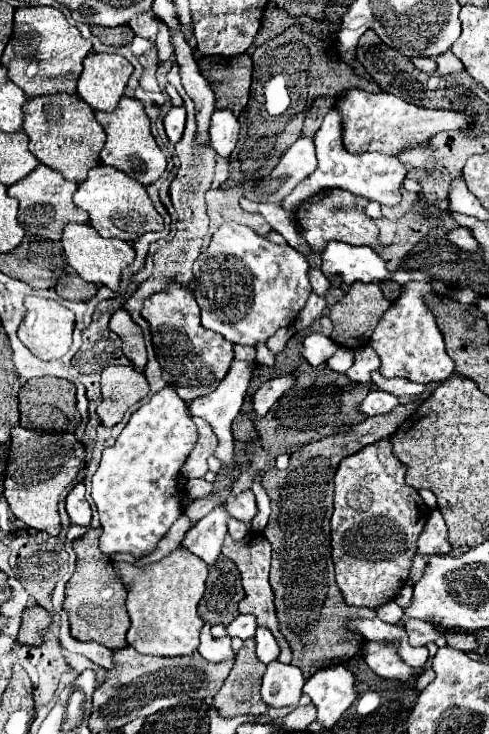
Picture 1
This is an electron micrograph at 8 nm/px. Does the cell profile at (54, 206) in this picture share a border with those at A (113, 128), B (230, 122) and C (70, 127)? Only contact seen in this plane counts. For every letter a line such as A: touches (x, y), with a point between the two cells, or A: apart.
A: apart
B: apart
C: touches (59, 172)

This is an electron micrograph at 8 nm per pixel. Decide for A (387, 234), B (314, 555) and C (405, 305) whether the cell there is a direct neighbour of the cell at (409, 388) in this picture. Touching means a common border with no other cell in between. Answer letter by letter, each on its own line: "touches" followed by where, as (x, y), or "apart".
A: apart
B: touches (413, 397)
C: touches (400, 376)

